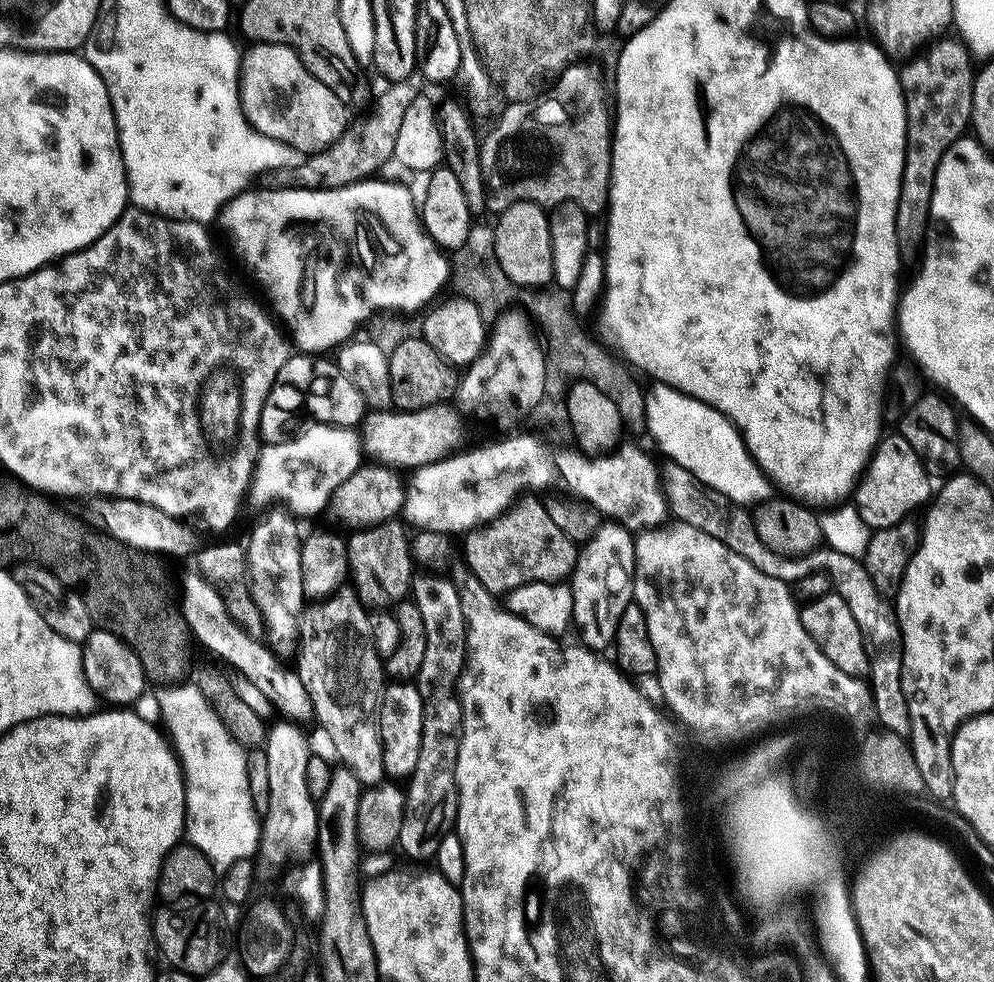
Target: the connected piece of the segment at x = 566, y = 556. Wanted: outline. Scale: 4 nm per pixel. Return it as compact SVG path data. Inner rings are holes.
M521 498L501 516L477 526L463 537L467 571L493 594L507 594L528 583L563 581L571 573L578 555L572 543L558 526L554 526L547 507L536 498Z

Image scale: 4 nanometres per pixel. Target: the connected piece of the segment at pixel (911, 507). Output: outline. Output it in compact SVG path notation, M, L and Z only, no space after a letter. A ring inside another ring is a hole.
M899 434L885 435L880 443L872 449L863 471L854 487L854 505L872 530L877 528L895 528L915 510L916 507L927 505L934 492L934 484L930 479L920 455Z

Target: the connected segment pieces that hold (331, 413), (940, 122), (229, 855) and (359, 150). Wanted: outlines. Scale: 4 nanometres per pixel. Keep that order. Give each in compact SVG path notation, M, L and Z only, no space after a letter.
M292 354L289 355L287 362L282 366L282 370L278 370L278 374L274 378L274 382L270 386L270 394L266 394L266 402L262 406L262 414L260 415L260 435L262 437L264 444L277 444L278 442L282 442L288 435L288 423L292 420L292 415L295 412L305 412L306 415L312 416L313 421L319 422L321 424L337 424L338 426L342 426L343 428L356 428L357 425L363 421L366 415L366 403L364 396L359 392L359 388L356 385L355 379L351 375L348 376L344 372L340 372L340 368L336 364L331 364L330 361L324 360L328 358L321 358L316 354Z
M948 35L933 39L923 50L905 59L905 64L898 68L906 106L906 154L896 215L896 237L901 242L919 241L923 237L928 225L938 162L942 162L942 154L950 150L954 141L969 131L972 122L974 57L963 40Z
M176 682L165 687L157 694L160 712L168 726L176 755L180 758L180 769L184 772L184 831L187 843L197 848L210 862L218 874L222 874L234 862L252 860L256 850L261 847L260 833L262 820L257 807L252 805L246 776L248 752L243 744L238 743L226 730L220 716L217 715L208 699L202 694L199 683L184 684Z
M416 72L401 80L391 81L378 96L368 116L361 122L353 121L332 144L320 152L305 157L303 164L292 167L279 167L278 170L264 172L260 179L261 187L272 189L336 189L356 181L373 177L386 162L392 160L394 141L402 117L414 98L421 95L423 77Z

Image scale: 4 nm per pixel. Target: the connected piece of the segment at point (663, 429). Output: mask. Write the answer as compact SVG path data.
M653 383L644 397L644 422L646 432L668 455L671 463L682 466L694 474L705 488L718 490L718 494L731 500L736 506L754 506L769 499L770 481L756 465L756 459L748 454L744 439L735 424L709 404L703 404L685 392L679 392L669 384Z

